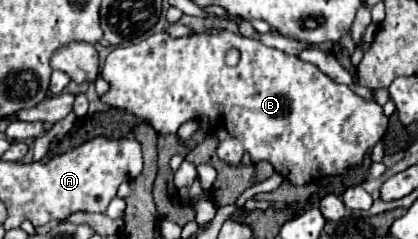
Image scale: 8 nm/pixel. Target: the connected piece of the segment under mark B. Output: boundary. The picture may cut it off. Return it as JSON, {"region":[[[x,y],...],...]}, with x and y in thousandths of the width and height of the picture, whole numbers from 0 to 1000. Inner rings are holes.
{"region":[[[545,126],[469,142],[455,159],[407,159],[397,134],[378,134],[330,184],[273,201],[249,259],[244,326],[263,351],[258,385],[239,402],[249,435],[359,502],[383,561],[421,561],[440,510],[483,477],[502,502],[502,527],[526,586],[526,669],[574,686],[579,636],[593,636],[603,678],[646,678],[665,728],[708,778],[742,770],[770,736],[813,728],[833,695],[856,695],[876,636],[914,586],[928,536],[928,494],[904,427],[871,418],[833,360],[799,343],[751,268],[722,259],[713,234],[689,234],[608,159],[565,151]],[[550,201],[574,209],[574,259],[565,276],[541,276],[536,234]]]}

